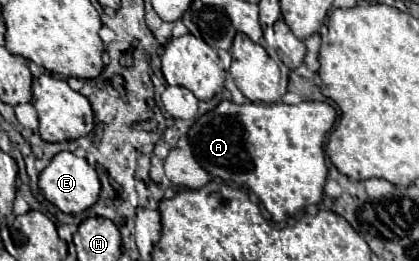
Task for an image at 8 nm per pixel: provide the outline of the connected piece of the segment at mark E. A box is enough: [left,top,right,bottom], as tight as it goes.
[39,151,101,215]

